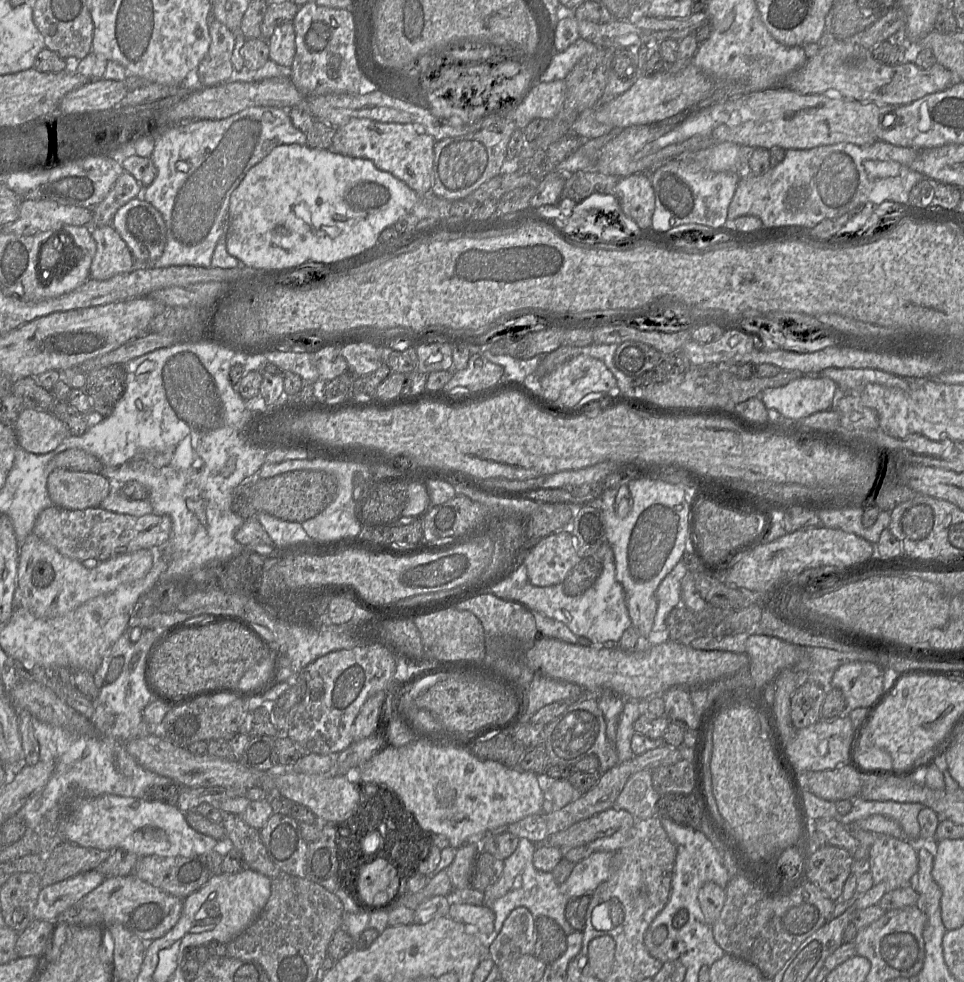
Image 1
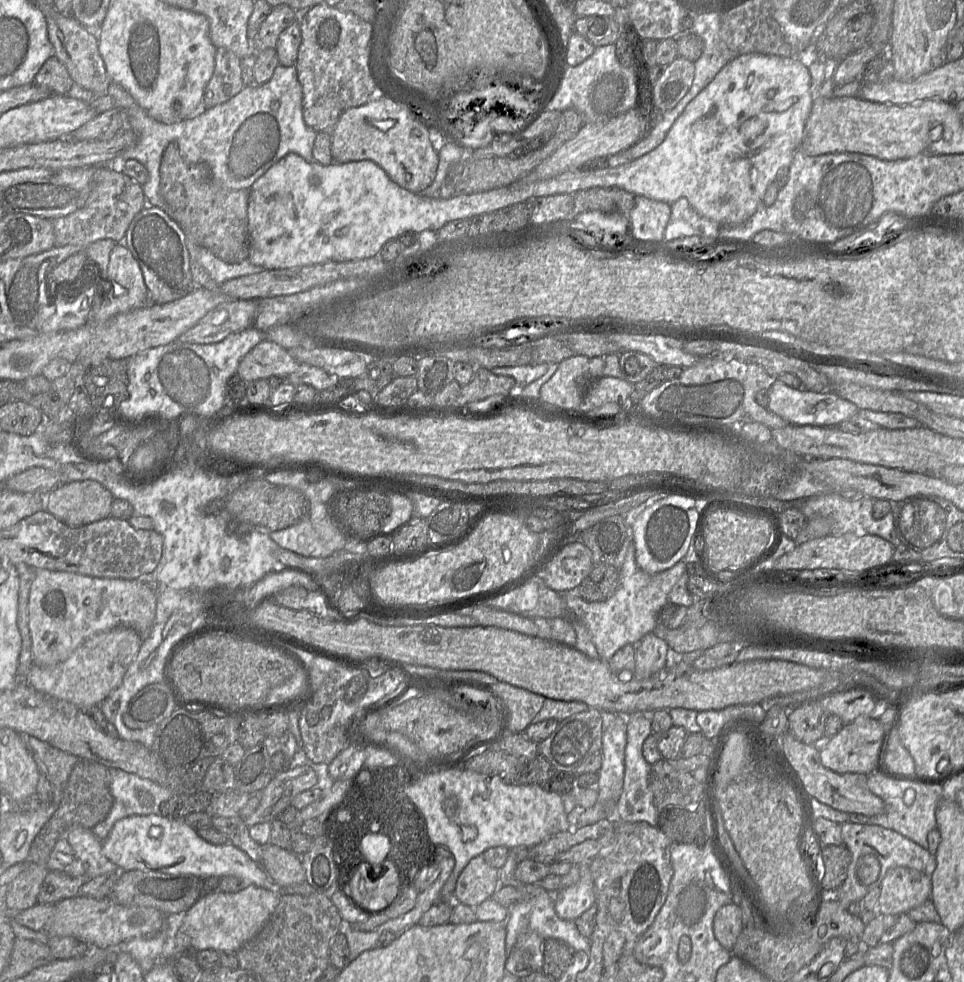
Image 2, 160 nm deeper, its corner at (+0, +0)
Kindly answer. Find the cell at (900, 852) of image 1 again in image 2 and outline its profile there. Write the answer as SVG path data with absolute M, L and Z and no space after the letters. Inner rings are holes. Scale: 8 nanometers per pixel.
M912 868L889 869L879 888L879 914L907 914L931 899L931 877Z

